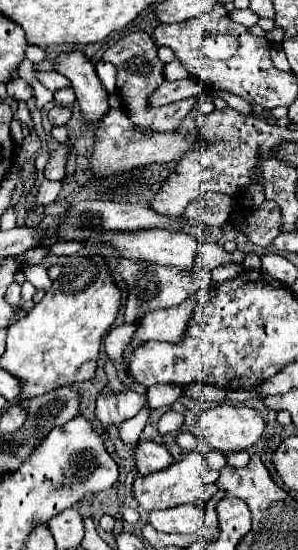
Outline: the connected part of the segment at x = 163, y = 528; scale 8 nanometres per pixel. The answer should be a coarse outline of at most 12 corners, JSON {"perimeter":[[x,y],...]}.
{"perimeter":[[202,504],[150,512],[160,532],[194,534],[204,524]]}

